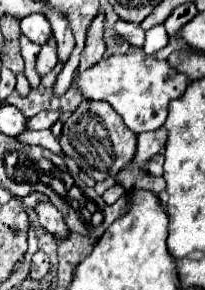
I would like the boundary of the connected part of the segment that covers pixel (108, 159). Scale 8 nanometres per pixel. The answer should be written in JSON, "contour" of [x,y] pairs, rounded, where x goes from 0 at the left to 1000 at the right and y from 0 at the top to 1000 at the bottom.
{"contour":[[[415,345],[307,428],[288,490],[298,490],[307,524],[346,538],[405,593],[424,593],[444,614],[483,628],[532,607],[561,607],[590,579],[629,572],[659,531],[668,469],[600,428],[600,407],[541,372],[541,359]]]}

